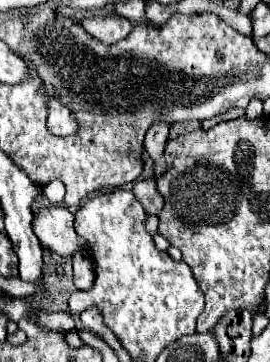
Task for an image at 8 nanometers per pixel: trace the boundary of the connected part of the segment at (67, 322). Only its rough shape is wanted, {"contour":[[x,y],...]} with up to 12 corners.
{"contour":[[41,310],[35,320],[49,330],[75,330],[69,312]]}

